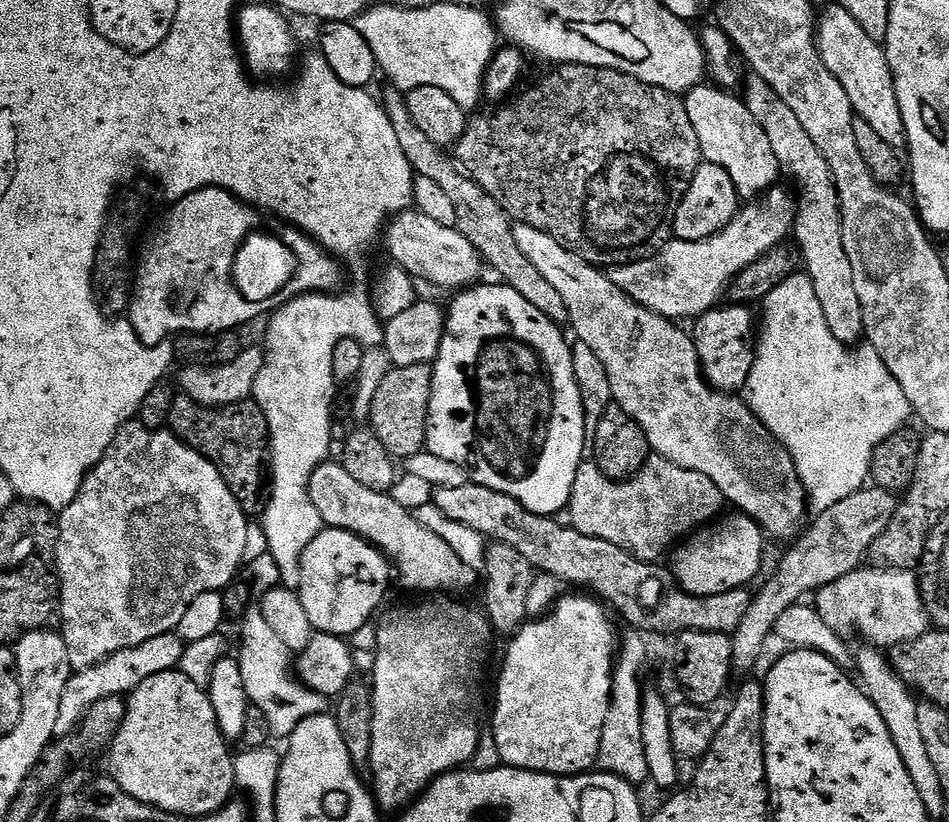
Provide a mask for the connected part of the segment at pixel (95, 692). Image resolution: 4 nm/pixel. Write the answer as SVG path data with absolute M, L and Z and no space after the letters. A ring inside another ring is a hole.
M176 632L158 634L158 638L142 642L142 646L130 646L126 650L118 650L118 654L94 666L73 671L66 682L66 690L62 690L62 706L58 706L56 736L69 736L72 731L80 727L80 721L88 713L88 708L94 706L94 702L102 702L102 698L111 696L127 697L138 686L142 686L146 678L154 678L154 674L179 669L185 645L185 641L181 640Z

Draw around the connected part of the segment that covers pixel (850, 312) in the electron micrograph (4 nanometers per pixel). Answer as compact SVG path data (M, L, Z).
M752 78L742 92L742 99L766 132L766 137L770 138L771 149L783 175L788 175L796 183L794 244L799 251L803 271L810 282L814 282L814 294L818 294L822 314L826 314L826 326L830 326L838 342L852 346L856 339L864 336L862 302L858 302L858 290L854 290L854 269L850 267L850 257L846 254L846 246L842 246L842 210L834 174L830 174L830 166L826 166L822 150L818 150L810 134L802 130L798 114L794 114L794 110L778 98L776 91L765 80Z

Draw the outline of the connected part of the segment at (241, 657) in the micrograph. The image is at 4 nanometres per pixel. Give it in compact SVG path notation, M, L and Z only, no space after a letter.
M254 602L252 606L250 604L243 611L243 616L244 620L240 626L242 646L236 656L239 669L242 670L242 684L246 687L249 703L266 715L273 737L286 740L306 718L323 715L329 709L329 697L310 691L297 680L292 673L294 653L271 629L259 603Z

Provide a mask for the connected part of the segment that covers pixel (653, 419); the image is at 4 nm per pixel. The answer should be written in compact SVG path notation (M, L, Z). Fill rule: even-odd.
M516 224L513 232L518 250L522 250L522 254L526 254L526 258L530 258L542 273L542 278L562 294L562 302L566 302L568 311L568 324L576 331L575 339L598 354L602 366L606 366L606 374L610 374L613 401L642 426L649 449L686 470L706 474L706 478L722 490L725 501L731 507L733 504L737 513L755 520L771 539L773 536L776 540L795 541L805 527L804 515L809 515L810 509L794 458L790 458L786 446L766 430L739 395L721 392L704 379L695 339L689 333L687 336L679 323L635 304L597 265L587 264L581 256L566 250L566 246L554 242L550 234L542 234L542 230L534 230L534 226L525 224Z

